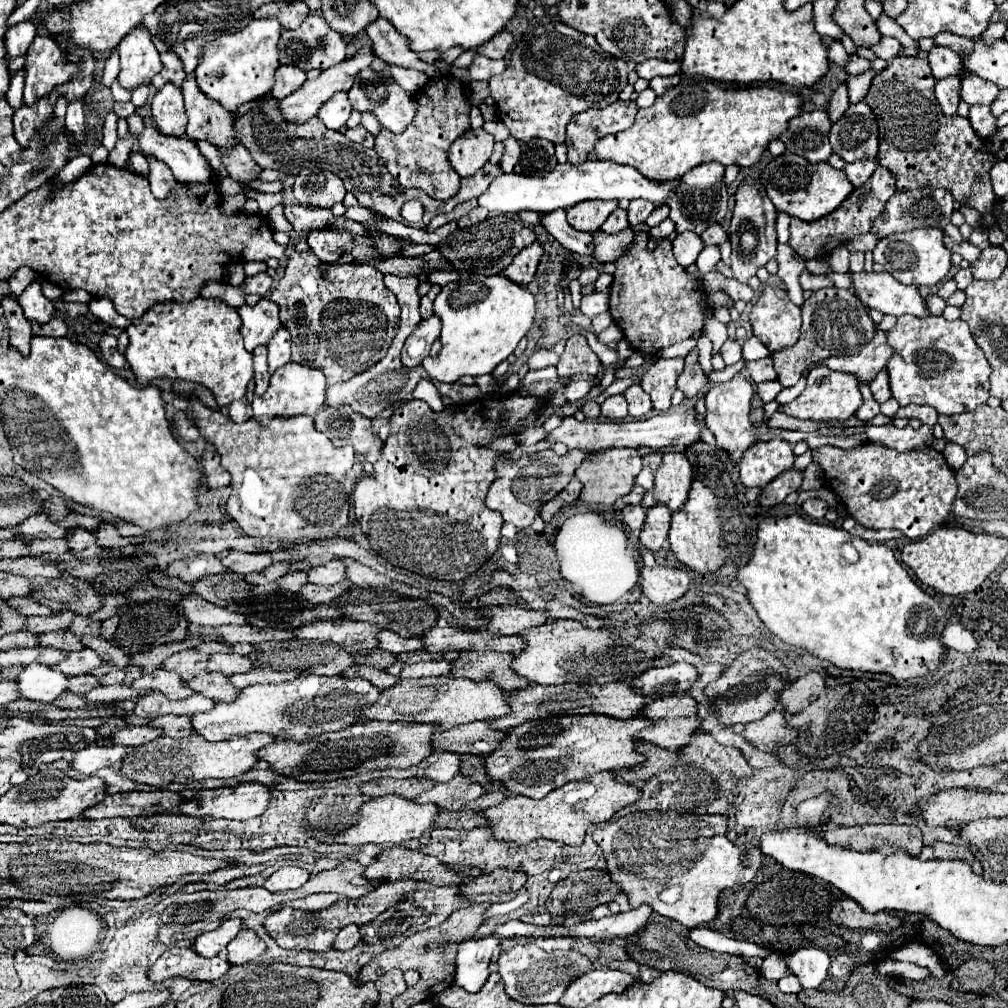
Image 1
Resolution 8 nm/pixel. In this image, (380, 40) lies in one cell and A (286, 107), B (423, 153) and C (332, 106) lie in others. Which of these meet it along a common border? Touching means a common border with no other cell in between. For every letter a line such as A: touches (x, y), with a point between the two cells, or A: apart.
A: touches (372, 49)
B: touches (439, 75)
C: apart

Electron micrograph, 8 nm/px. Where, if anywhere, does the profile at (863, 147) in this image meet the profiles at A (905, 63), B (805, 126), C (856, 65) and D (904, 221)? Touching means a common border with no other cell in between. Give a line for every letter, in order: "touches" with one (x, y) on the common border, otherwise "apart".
A: touches (877, 126)
B: touches (829, 139)
C: apart
D: apart

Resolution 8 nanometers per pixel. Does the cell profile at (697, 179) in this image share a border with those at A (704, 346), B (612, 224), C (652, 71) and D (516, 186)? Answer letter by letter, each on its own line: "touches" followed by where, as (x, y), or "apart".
A: apart
B: apart
C: apart
D: touches (671, 193)

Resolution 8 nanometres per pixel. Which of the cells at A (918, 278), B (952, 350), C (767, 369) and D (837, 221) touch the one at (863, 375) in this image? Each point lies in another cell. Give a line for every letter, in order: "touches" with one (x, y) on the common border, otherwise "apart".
A: apart
B: touches (889, 348)
C: apart
D: apart

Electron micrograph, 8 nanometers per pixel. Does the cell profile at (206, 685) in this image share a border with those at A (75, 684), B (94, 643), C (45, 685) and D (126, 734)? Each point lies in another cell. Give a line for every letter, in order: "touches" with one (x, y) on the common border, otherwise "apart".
A: apart
B: apart
C: apart
D: apart

